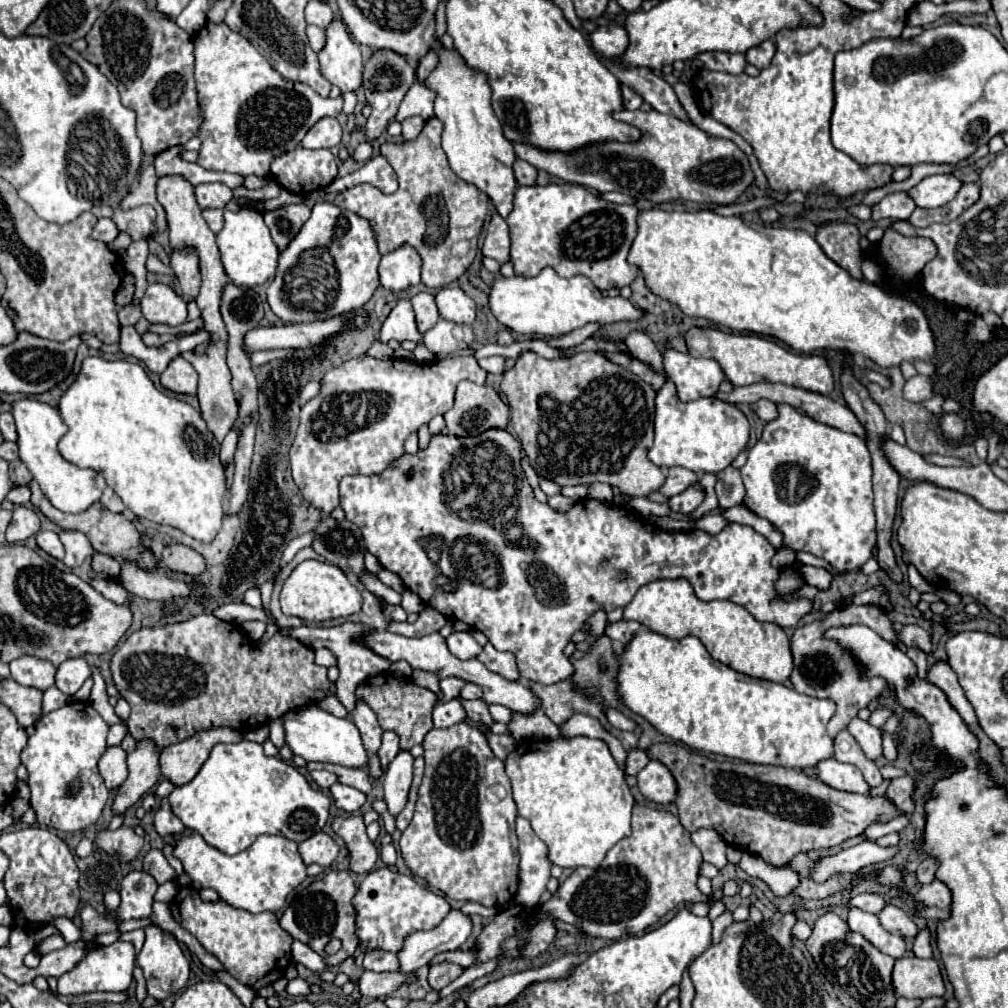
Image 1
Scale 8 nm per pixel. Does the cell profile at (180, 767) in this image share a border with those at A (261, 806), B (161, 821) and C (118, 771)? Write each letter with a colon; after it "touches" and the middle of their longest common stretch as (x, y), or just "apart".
A: touches (207, 758)
B: apart
C: apart

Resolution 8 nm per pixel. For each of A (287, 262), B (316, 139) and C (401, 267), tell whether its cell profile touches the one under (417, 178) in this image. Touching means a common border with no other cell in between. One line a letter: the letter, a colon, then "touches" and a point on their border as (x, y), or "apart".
A: touches (363, 219)
B: apart
C: touches (418, 254)

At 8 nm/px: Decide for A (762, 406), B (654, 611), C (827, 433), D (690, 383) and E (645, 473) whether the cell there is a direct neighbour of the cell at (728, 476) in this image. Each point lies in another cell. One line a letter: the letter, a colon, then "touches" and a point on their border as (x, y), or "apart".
A: apart
B: apart
C: touches (743, 485)
D: apart
E: apart

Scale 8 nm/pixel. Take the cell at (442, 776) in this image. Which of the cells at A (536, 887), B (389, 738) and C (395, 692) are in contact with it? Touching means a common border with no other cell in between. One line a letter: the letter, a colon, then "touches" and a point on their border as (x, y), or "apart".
A: touches (519, 858)
B: apart
C: touches (426, 734)

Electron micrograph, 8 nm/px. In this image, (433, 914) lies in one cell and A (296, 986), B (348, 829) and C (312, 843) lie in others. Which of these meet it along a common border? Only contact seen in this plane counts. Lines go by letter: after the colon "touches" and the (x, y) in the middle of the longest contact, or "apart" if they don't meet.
A: apart
B: touches (369, 870)
C: apart

